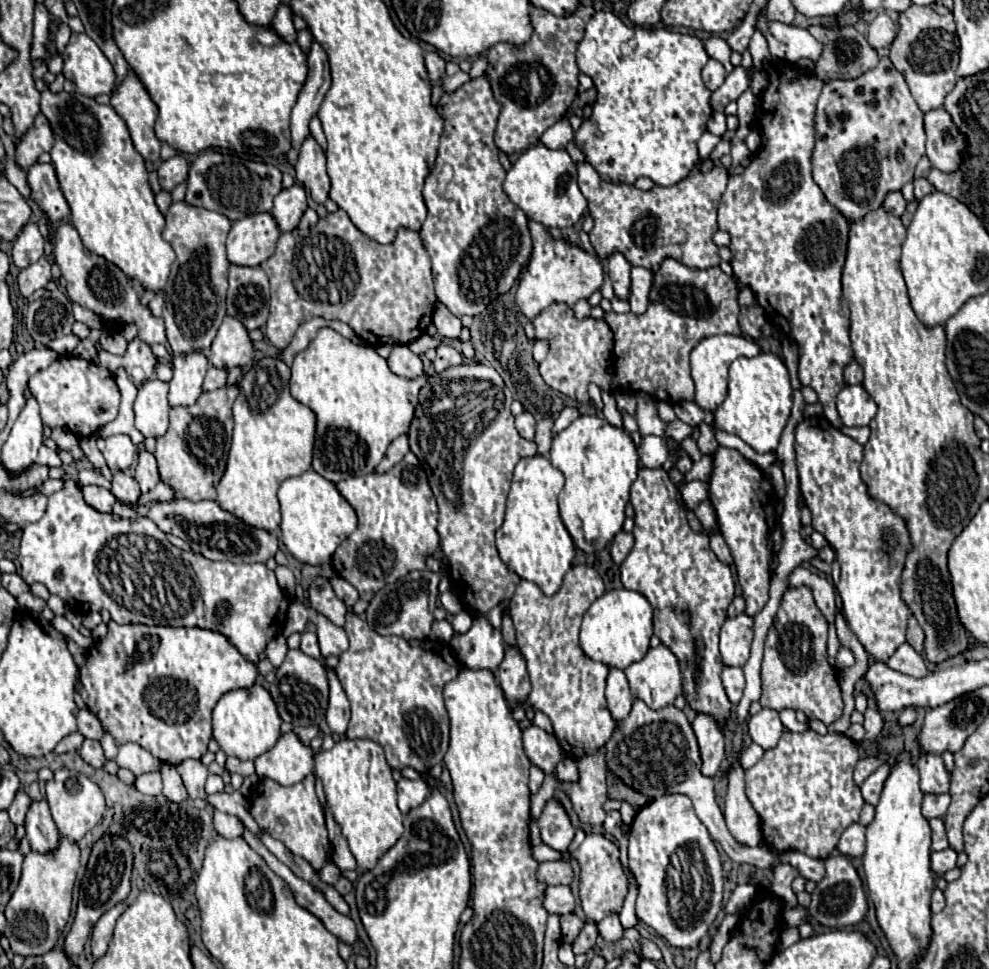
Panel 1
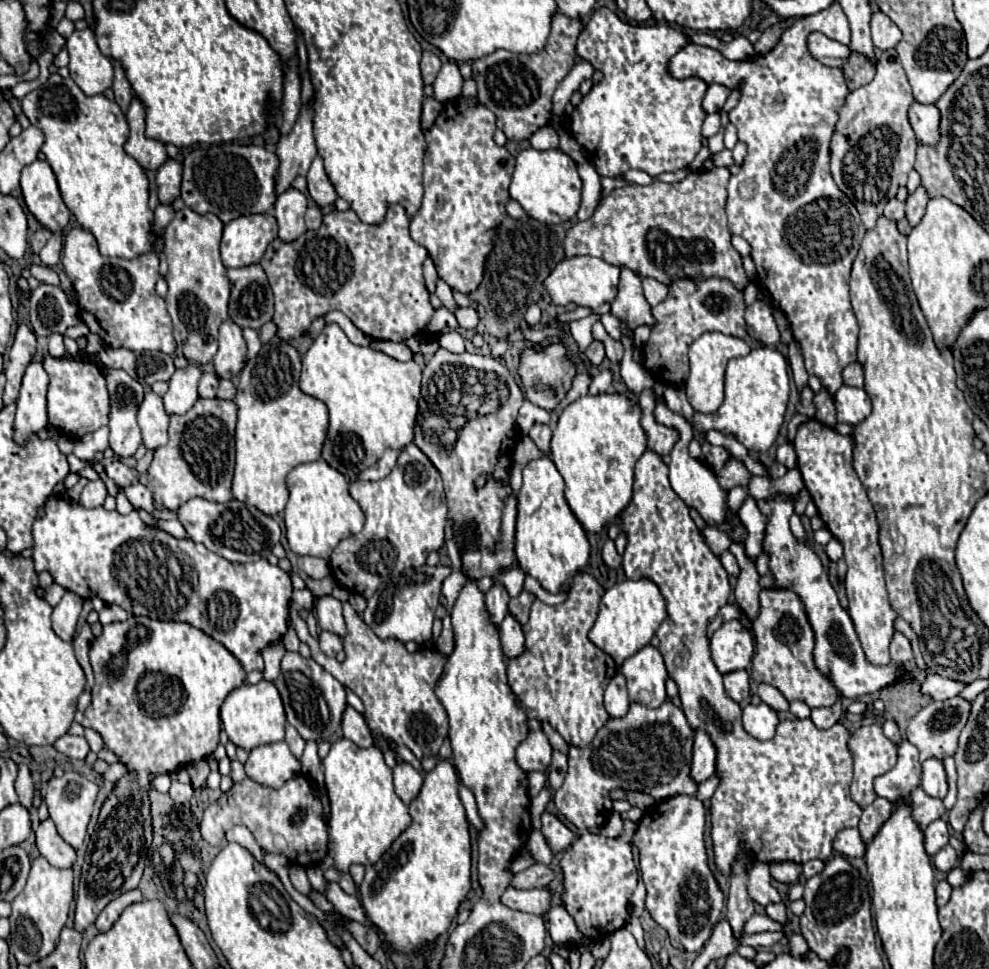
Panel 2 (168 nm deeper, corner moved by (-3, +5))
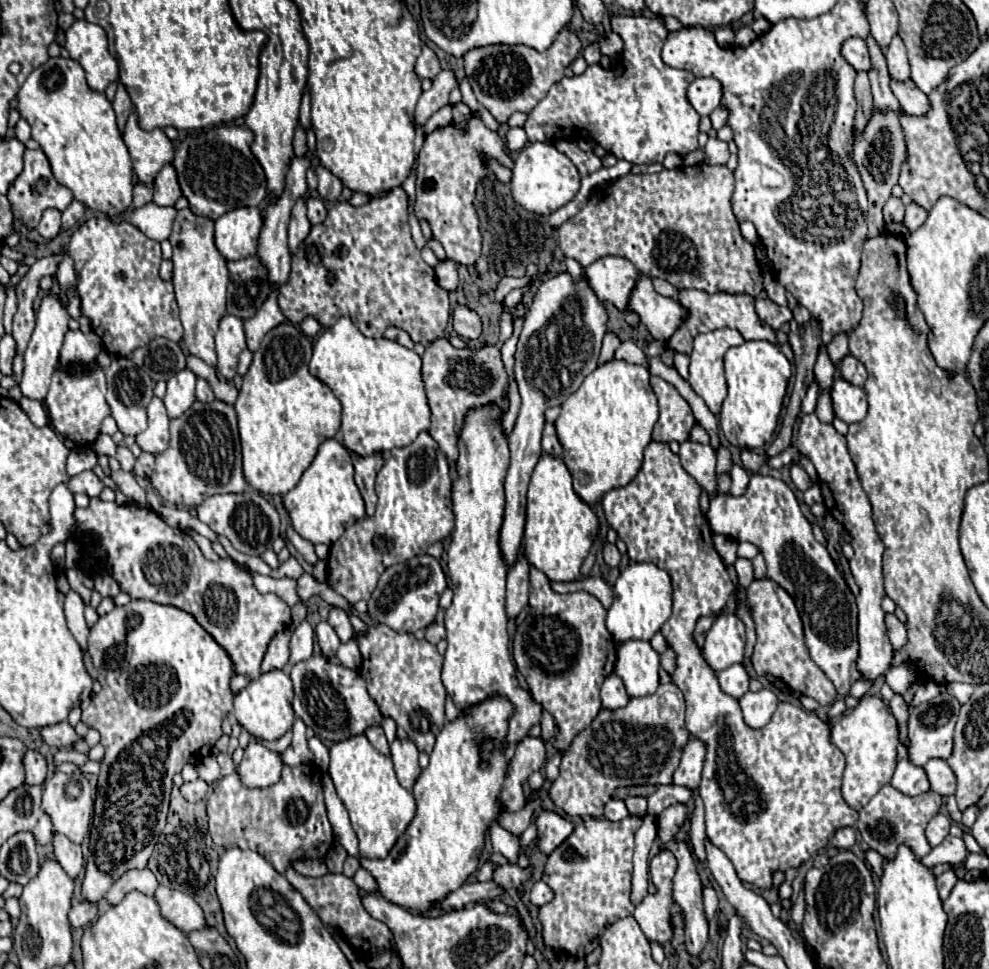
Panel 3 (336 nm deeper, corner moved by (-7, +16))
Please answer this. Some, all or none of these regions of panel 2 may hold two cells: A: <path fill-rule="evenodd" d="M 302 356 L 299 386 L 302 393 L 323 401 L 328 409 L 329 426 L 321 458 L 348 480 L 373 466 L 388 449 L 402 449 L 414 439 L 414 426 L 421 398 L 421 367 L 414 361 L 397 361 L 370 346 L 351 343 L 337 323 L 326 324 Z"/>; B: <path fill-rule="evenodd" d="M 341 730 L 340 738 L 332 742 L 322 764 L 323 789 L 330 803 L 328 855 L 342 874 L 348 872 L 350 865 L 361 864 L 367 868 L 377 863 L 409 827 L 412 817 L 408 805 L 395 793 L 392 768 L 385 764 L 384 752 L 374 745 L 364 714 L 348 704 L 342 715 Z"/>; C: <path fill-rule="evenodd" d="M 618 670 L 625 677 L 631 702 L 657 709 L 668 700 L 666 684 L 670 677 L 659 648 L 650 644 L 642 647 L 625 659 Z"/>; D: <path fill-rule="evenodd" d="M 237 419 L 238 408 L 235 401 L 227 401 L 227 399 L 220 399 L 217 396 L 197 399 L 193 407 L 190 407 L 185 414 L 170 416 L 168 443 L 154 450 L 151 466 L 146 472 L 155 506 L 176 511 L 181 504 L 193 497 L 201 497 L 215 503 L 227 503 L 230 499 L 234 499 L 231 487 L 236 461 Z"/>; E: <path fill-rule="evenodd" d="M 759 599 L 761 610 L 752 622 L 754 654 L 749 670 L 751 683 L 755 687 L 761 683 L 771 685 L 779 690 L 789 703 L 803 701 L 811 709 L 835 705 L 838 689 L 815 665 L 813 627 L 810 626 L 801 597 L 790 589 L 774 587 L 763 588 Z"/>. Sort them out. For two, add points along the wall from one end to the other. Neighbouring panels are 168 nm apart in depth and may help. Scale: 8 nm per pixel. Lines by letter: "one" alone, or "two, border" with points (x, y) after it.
A: one
B: two, border (341, 735), (350, 738), (359, 746), (373, 744)
C: one
D: one
E: one

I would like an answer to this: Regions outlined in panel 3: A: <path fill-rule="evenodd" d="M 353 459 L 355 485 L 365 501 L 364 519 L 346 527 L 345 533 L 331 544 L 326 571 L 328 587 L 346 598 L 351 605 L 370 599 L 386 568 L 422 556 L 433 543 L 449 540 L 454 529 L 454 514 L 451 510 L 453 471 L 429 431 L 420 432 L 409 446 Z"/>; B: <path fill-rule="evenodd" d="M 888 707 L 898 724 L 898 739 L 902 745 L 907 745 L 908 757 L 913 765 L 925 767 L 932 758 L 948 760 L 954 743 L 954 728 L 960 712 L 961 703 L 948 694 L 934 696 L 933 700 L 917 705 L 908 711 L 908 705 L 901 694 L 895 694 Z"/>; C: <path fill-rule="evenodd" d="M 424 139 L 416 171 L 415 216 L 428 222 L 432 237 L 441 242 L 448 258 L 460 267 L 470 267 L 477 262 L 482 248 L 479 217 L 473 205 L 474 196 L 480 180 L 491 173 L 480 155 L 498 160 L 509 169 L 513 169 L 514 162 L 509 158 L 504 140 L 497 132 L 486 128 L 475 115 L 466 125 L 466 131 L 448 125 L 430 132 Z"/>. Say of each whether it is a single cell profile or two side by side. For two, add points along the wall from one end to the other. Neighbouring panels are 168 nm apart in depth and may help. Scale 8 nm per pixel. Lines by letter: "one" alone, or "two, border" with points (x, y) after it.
A: two, border (381, 454), (382, 465), (375, 474), (375, 510), (364, 519)
B: two, border (910, 712), (907, 719), (907, 744)
C: one

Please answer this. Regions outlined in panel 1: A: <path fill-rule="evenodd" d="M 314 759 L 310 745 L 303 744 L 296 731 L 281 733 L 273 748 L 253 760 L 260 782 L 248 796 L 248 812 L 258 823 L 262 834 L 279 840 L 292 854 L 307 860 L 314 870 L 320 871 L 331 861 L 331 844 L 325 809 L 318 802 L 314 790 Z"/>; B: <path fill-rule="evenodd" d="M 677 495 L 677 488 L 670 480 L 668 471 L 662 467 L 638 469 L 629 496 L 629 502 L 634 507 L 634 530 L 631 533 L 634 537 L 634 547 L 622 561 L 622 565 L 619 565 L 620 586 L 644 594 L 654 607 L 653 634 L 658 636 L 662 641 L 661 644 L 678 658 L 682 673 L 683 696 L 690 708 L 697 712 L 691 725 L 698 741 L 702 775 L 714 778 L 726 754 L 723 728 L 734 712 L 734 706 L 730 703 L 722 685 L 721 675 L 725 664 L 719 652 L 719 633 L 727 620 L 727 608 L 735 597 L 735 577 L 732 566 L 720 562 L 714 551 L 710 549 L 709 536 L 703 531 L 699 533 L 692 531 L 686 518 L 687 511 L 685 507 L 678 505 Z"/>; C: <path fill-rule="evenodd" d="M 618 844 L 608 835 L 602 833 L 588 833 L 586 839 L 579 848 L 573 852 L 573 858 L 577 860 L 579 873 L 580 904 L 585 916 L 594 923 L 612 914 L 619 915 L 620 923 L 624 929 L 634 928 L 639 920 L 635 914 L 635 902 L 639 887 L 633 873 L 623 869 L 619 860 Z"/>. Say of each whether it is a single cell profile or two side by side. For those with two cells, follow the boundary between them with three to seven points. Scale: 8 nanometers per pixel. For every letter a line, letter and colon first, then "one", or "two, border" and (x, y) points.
A: two, border (312, 773), (291, 785), (281, 785), (269, 778), (260, 779)
B: two, border (697, 714), (707, 714), (723, 727)
C: two, border (626, 870), (624, 872), (628, 881), (628, 890), (619, 914)

